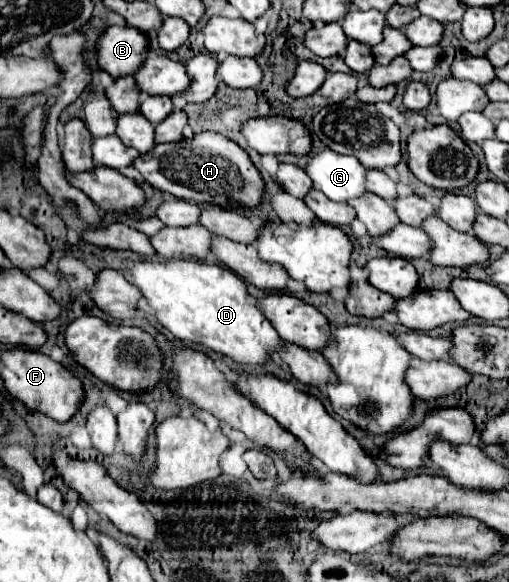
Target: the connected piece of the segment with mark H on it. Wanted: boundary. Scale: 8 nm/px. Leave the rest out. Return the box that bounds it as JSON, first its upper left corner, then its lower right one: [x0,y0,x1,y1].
[133,133,265,209]

